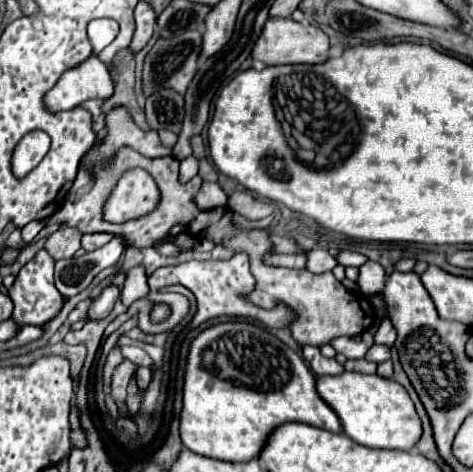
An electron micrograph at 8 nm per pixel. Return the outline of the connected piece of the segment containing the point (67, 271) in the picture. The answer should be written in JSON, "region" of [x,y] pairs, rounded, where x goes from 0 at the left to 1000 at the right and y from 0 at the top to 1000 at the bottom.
{"region":[[[243,500],[230,517],[197,530],[197,534],[180,534],[167,547],[142,547],[142,551],[125,551],[116,555],[116,606],[121,614],[137,627],[163,627],[167,619],[180,614],[184,602],[192,602],[192,593],[222,568],[239,564],[256,538],[268,525],[268,508],[260,500]]]}

